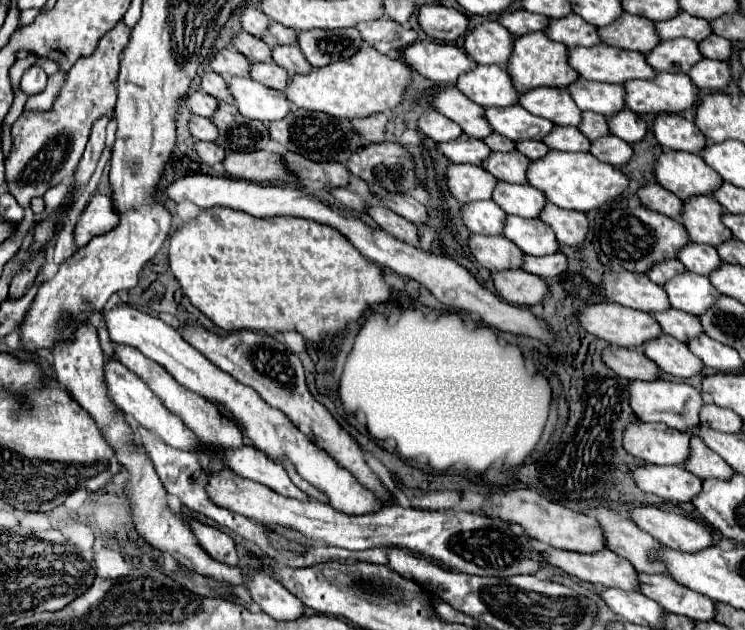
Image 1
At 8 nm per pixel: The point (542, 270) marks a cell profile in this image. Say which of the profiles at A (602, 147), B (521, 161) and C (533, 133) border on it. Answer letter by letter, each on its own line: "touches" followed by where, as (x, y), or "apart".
A: apart
B: apart
C: apart

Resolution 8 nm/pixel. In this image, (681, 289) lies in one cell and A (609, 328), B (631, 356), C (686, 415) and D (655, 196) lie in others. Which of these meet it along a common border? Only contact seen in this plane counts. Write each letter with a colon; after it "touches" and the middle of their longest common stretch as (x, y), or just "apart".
A: apart
B: apart
C: apart
D: apart

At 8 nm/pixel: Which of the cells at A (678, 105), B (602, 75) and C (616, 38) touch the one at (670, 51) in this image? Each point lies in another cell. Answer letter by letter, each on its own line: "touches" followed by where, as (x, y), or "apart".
A: touches (671, 72)
B: touches (649, 64)
C: touches (652, 48)

